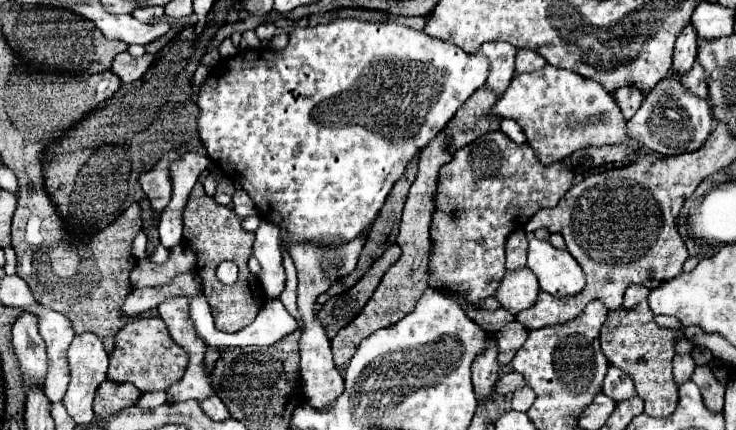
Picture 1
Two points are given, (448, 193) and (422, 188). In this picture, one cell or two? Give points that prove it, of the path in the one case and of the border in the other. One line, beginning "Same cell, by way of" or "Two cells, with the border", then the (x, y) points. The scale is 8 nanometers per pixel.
Two cells, with the border (428, 271), (428, 258), (432, 253), (430, 224), (432, 212), (436, 209), (433, 199), (436, 197), (441, 167), (452, 161), (454, 152)

